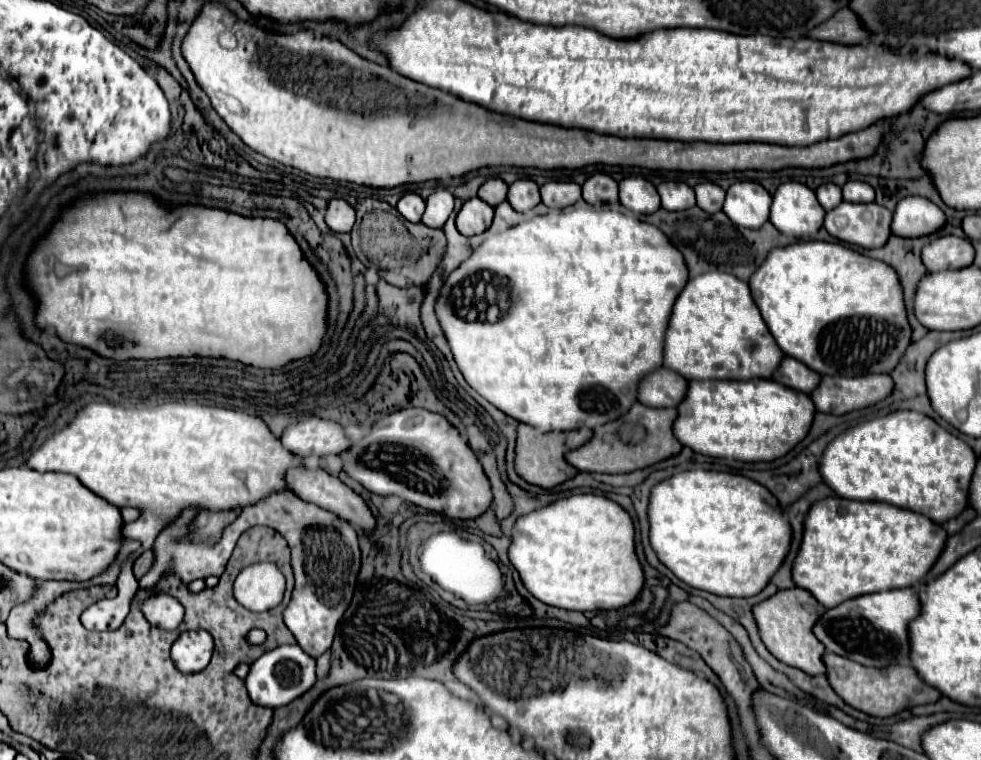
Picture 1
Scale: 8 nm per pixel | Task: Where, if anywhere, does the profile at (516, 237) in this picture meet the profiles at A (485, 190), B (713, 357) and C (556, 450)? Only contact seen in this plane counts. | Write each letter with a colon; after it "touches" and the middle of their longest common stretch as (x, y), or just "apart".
A: apart
B: touches (667, 322)
C: touches (554, 430)

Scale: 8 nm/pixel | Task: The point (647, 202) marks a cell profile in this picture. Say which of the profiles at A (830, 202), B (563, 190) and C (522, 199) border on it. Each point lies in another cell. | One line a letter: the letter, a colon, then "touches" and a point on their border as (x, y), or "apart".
A: apart
B: apart
C: apart

